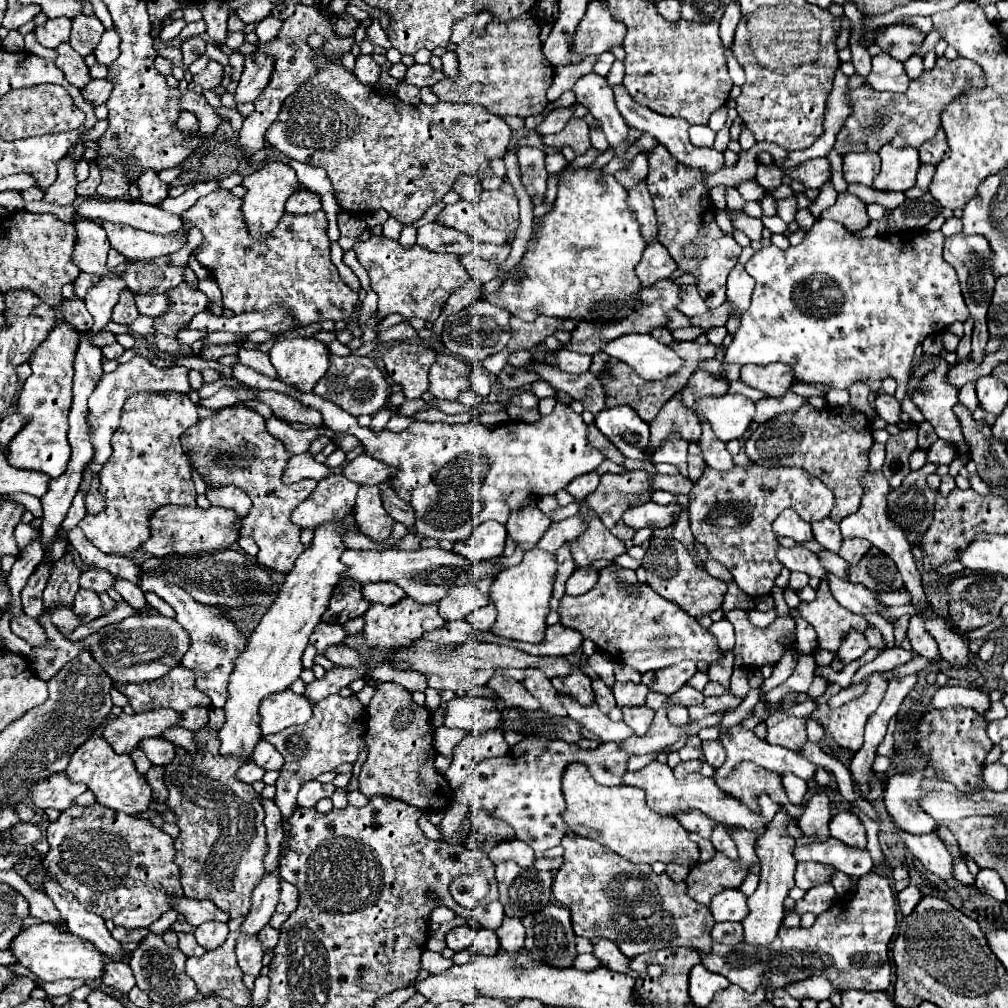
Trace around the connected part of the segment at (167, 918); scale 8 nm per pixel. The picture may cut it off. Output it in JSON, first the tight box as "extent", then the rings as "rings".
{"extent":[148,910,178,934],"rings":[[[168,910],[168,912],[164,912],[164,914],[160,916],[160,920],[158,920],[156,924],[148,926],[148,930],[150,930],[152,934],[164,934],[166,930],[172,928],[172,924],[176,922],[176,918],[178,918],[178,914],[176,914],[174,910]]]}

